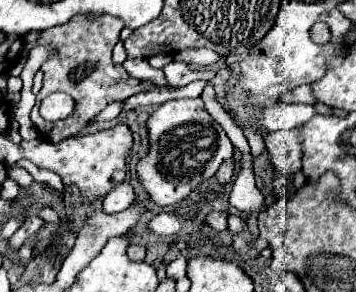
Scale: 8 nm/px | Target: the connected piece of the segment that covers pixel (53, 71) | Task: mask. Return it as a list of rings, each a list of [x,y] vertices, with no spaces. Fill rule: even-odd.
[[[75,16],[75,20],[69,20],[63,26],[53,26],[41,32],[38,45],[47,45],[55,48],[55,54],[49,56],[43,66],[43,88],[37,94],[37,104],[31,110],[31,120],[35,128],[51,142],[61,142],[63,138],[75,136],[81,128],[85,128],[93,116],[97,116],[107,104],[111,102],[121,102],[127,100],[129,96],[141,94],[153,86],[149,80],[135,80],[131,78],[123,66],[113,64],[111,60],[111,50],[113,44],[119,40],[121,32],[121,20],[115,16],[95,16],[95,18],[85,18],[85,16]],[[53,92],[65,92],[75,100],[75,110],[63,120],[63,124],[53,124],[41,118],[39,114],[39,104],[45,96]]]

